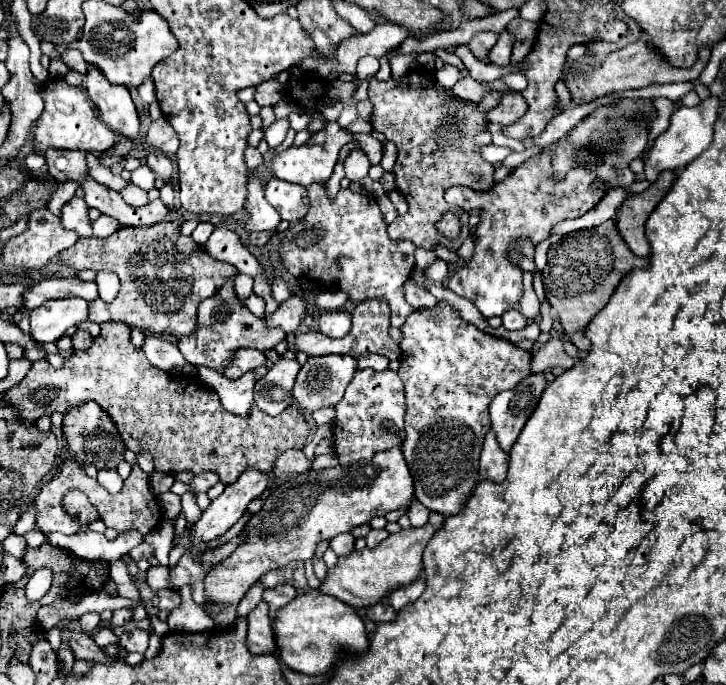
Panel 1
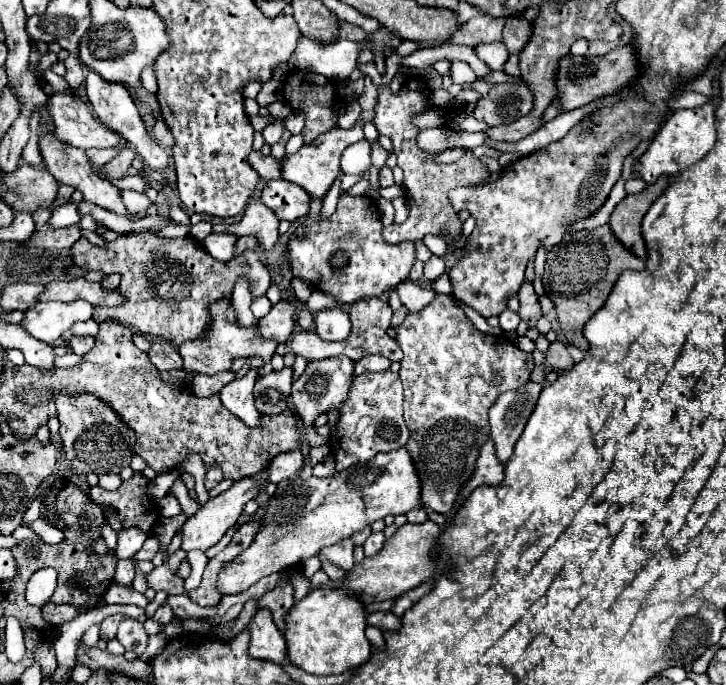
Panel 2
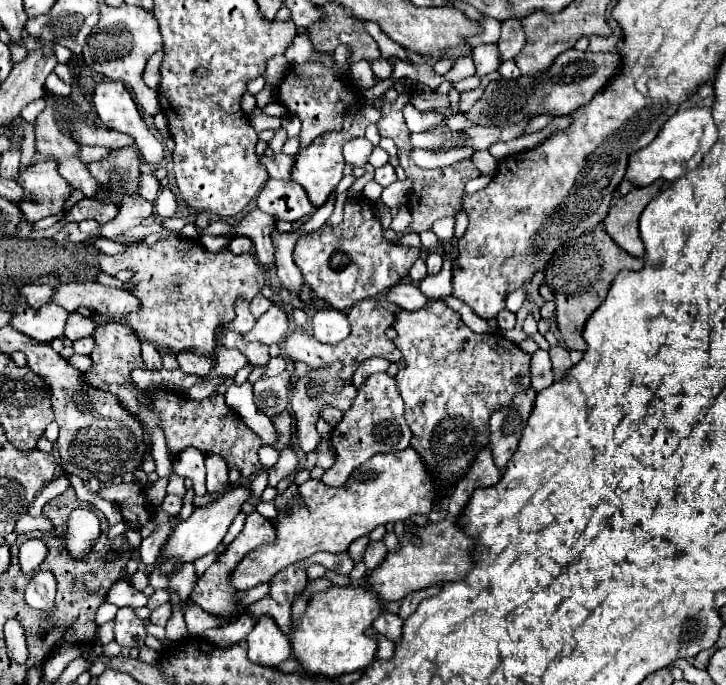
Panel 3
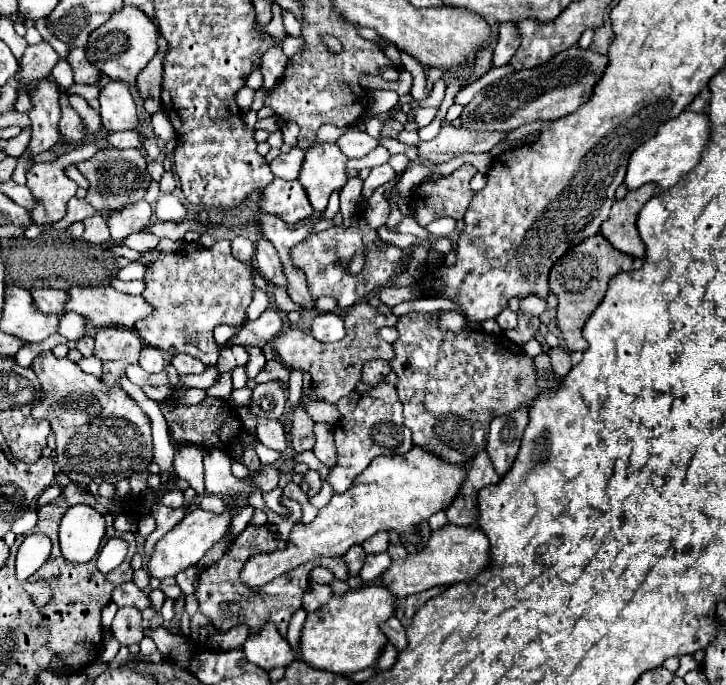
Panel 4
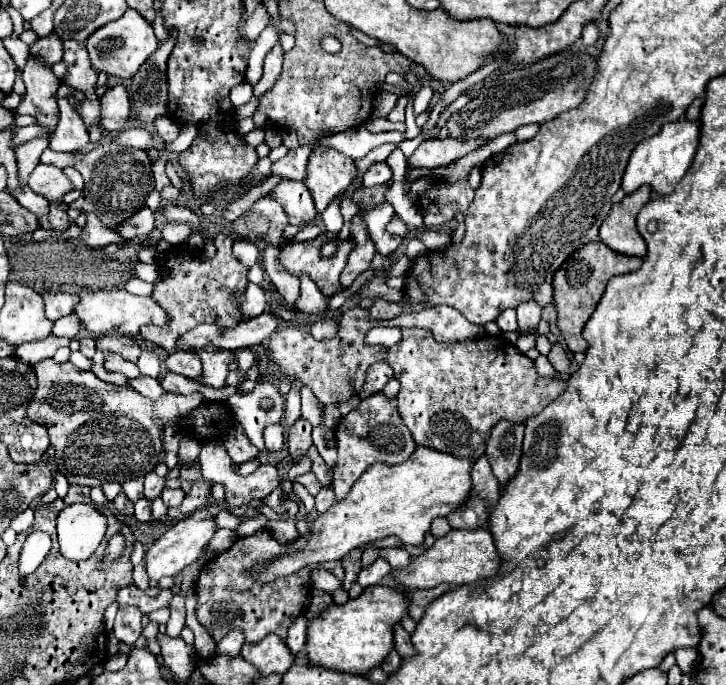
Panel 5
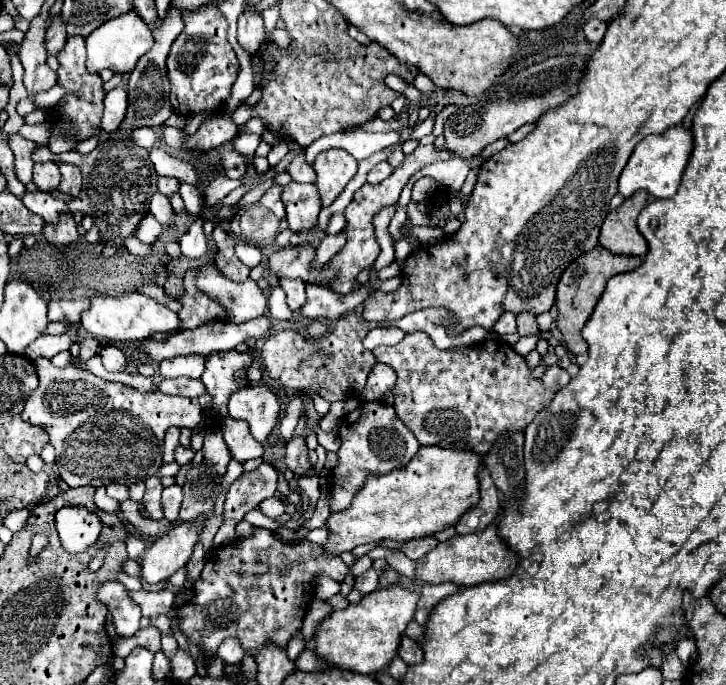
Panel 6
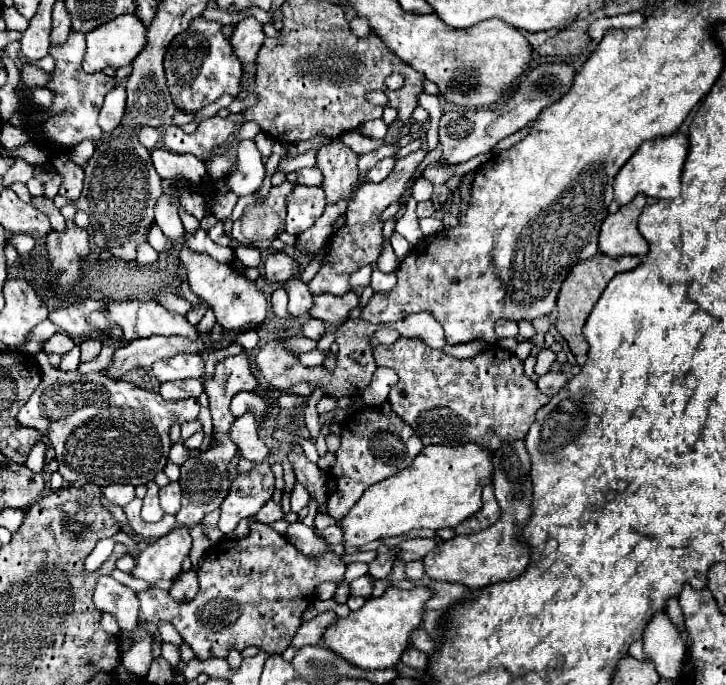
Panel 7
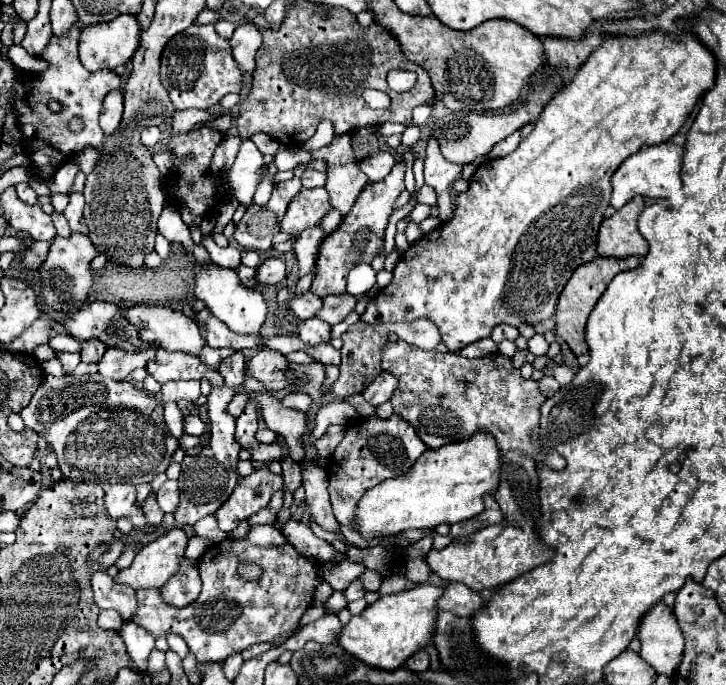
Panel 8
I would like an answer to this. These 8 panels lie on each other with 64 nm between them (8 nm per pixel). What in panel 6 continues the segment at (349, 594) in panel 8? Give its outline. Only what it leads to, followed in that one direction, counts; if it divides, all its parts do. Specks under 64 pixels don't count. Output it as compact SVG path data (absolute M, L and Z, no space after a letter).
M368 570L368 572L364 572L362 576L358 576L356 578L356 582L354 582L354 588L362 594L362 596L368 596L370 592L374 592L376 588L378 588L378 572L374 572L374 570Z

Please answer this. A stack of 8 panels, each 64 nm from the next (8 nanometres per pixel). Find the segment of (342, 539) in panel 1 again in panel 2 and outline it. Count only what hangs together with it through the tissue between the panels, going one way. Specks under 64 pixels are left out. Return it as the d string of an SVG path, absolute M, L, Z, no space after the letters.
M344 540L344 544L336 544L336 548L332 548L332 562L346 572L352 570L352 566L354 566L354 544L350 540Z

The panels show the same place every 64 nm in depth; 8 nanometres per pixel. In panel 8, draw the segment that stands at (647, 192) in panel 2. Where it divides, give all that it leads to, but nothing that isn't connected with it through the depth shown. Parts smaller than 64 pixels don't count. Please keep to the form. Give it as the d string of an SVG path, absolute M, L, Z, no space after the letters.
M632 198L624 208L616 210L610 218L604 218L596 252L598 256L628 258L628 256L646 256L648 242L638 232L638 216L644 210L644 198Z

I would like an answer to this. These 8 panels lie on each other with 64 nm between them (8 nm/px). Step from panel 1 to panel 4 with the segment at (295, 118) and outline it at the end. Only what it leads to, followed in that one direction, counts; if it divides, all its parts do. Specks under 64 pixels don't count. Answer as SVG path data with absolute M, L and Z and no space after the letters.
M285 122L282 126L284 143L294 147L299 135L299 126L294 122Z

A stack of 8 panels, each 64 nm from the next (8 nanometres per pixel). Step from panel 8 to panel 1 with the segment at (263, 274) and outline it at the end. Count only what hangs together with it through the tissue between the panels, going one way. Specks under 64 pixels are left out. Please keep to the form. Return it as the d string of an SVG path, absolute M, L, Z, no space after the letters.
M308 188L310 210L286 232L280 256L294 278L334 284L350 296L352 302L368 298L386 298L392 310L392 326L404 324L412 306L404 300L402 286L414 268L414 244L392 242L386 234L386 222L372 194L354 194L340 190L330 202L324 188Z

